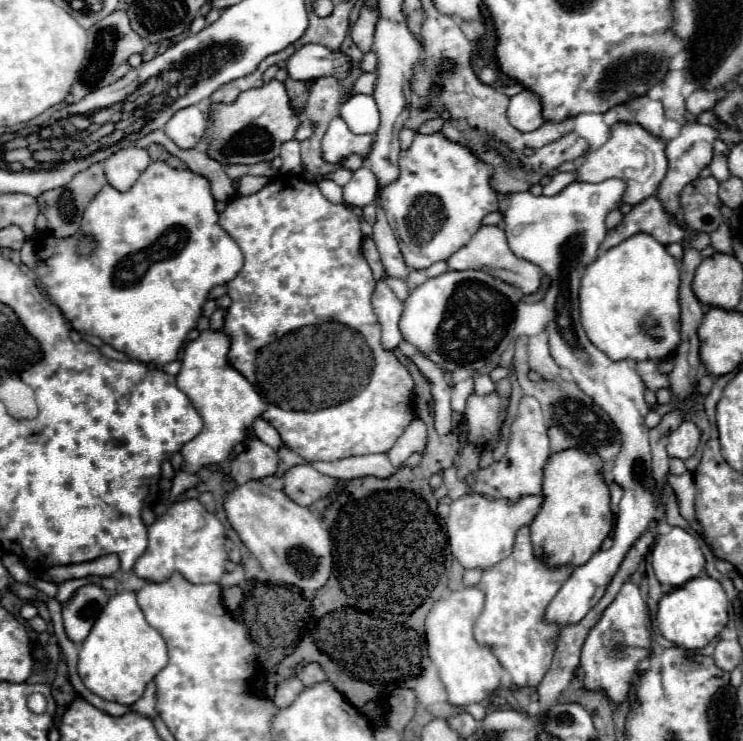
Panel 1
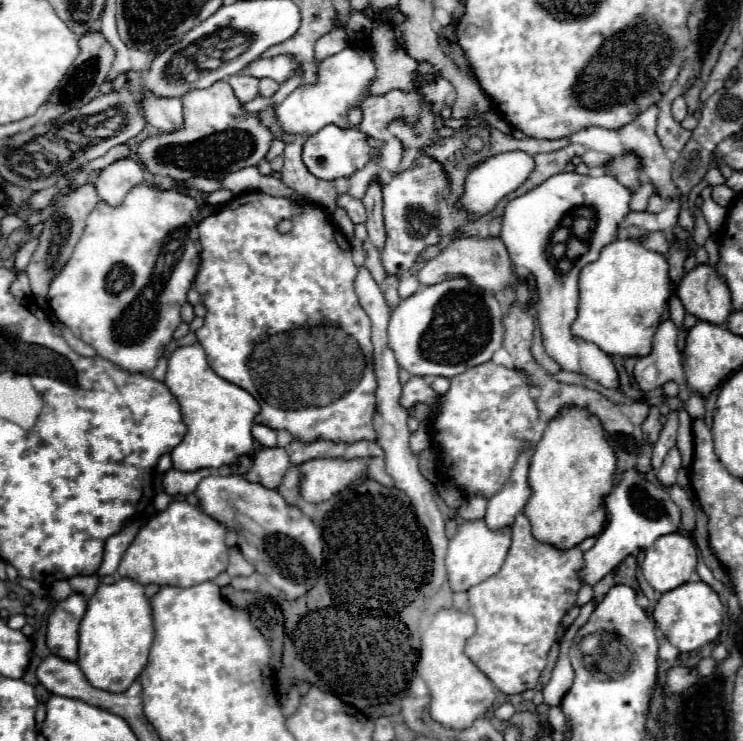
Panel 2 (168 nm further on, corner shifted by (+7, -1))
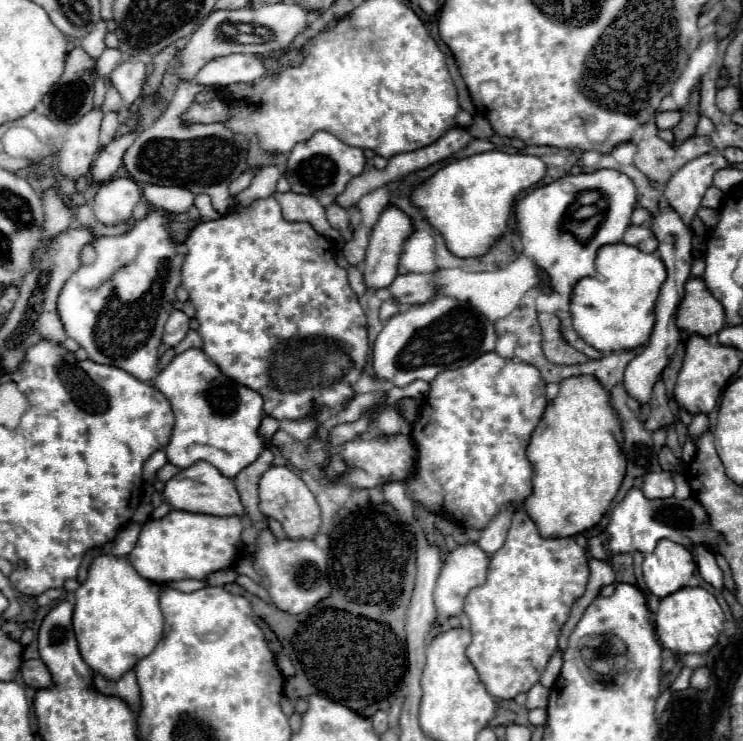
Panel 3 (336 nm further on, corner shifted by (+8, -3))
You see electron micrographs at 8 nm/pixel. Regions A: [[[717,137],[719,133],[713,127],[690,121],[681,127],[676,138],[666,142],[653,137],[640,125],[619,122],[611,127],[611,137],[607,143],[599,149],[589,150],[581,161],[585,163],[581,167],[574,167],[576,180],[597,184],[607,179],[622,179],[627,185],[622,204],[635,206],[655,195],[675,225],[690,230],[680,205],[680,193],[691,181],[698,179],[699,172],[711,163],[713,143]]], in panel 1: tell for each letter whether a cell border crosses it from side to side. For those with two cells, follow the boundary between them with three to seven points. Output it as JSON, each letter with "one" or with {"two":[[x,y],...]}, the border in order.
{"A":{"two":[[666,142],[664,152],[667,168],[655,194]]}}

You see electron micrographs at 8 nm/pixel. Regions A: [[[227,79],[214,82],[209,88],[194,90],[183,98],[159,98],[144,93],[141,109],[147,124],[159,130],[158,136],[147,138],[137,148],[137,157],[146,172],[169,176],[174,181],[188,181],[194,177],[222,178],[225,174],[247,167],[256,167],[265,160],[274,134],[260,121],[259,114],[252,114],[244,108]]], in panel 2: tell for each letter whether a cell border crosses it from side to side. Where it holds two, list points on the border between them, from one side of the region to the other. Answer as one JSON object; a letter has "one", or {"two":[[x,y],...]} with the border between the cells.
{"A":{"two":[[181,99],[183,126],[174,132],[159,134]]}}

